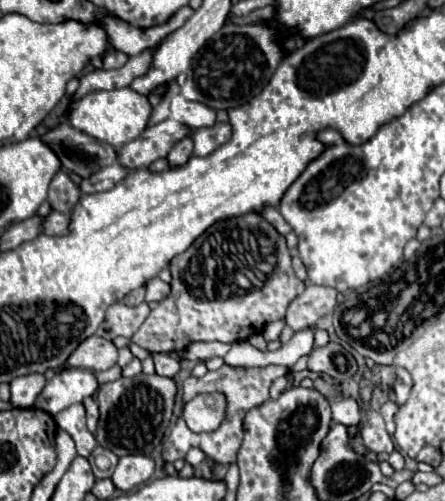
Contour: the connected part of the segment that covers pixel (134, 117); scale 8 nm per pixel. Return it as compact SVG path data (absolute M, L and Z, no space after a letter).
M130 87L112 89L112 91L96 91L96 93L88 93L82 99L70 103L68 123L72 127L96 137L98 141L110 143L116 149L120 149L126 143L130 143L132 139L140 137L140 133L146 129L150 111L152 111L152 107L150 107L148 99L144 95L132 91Z

